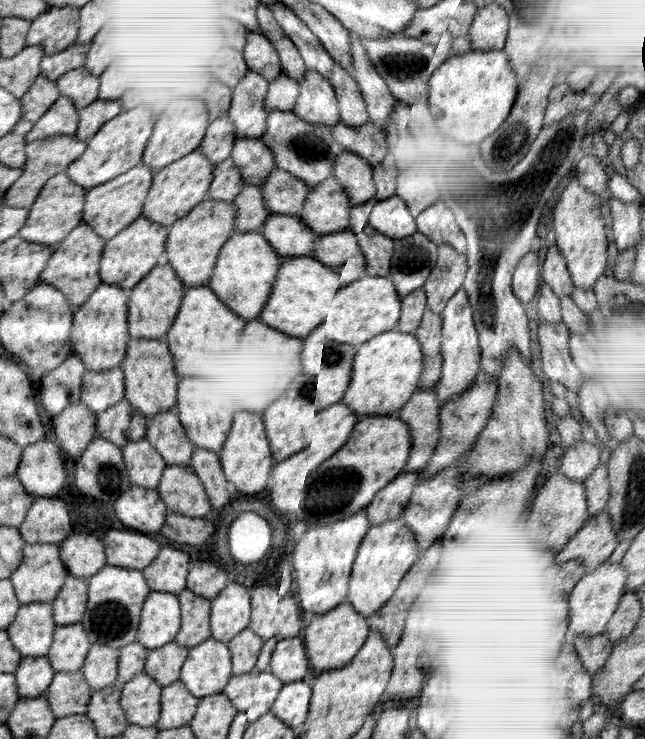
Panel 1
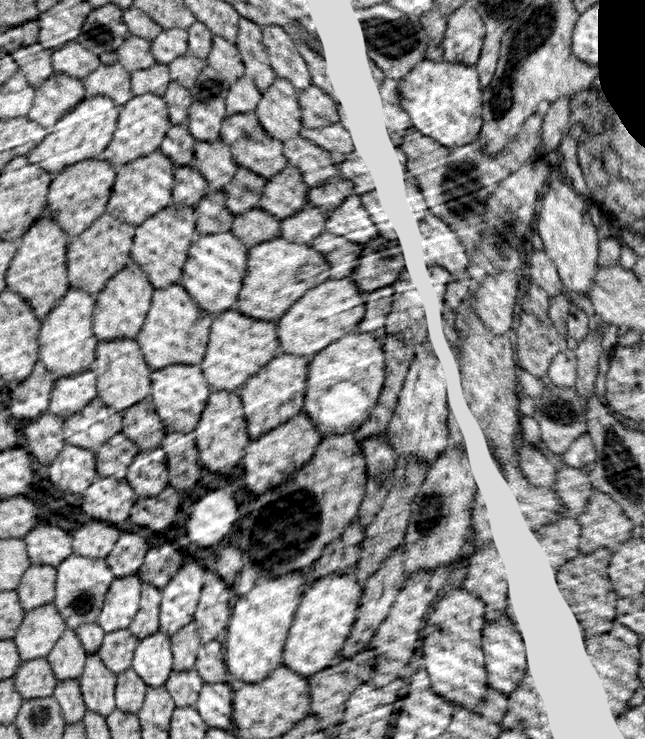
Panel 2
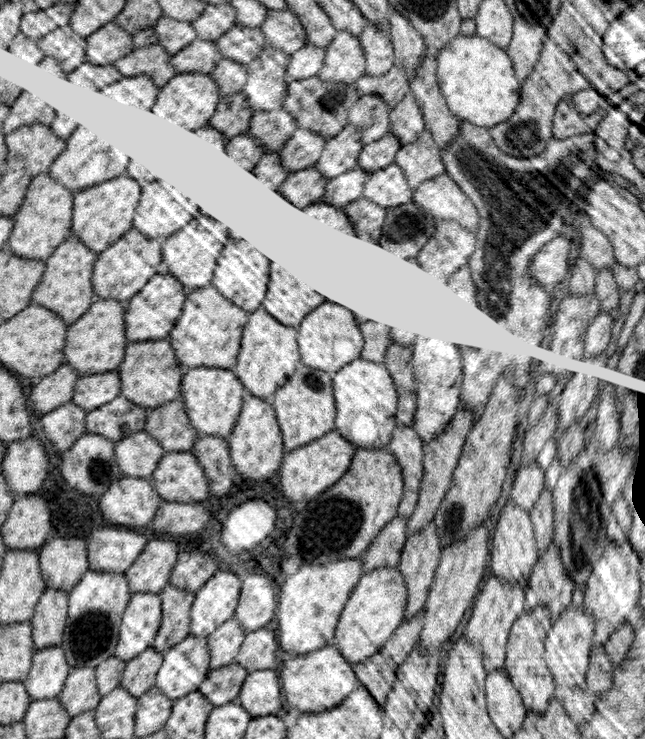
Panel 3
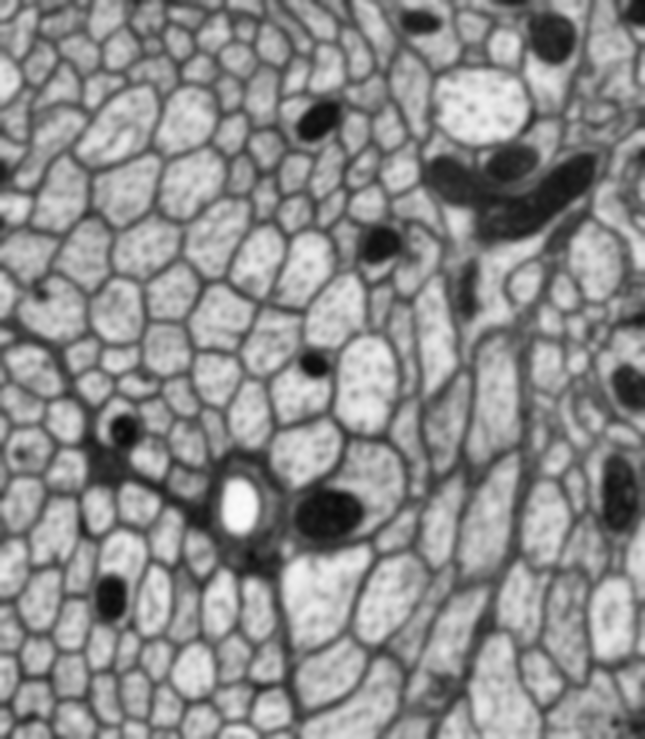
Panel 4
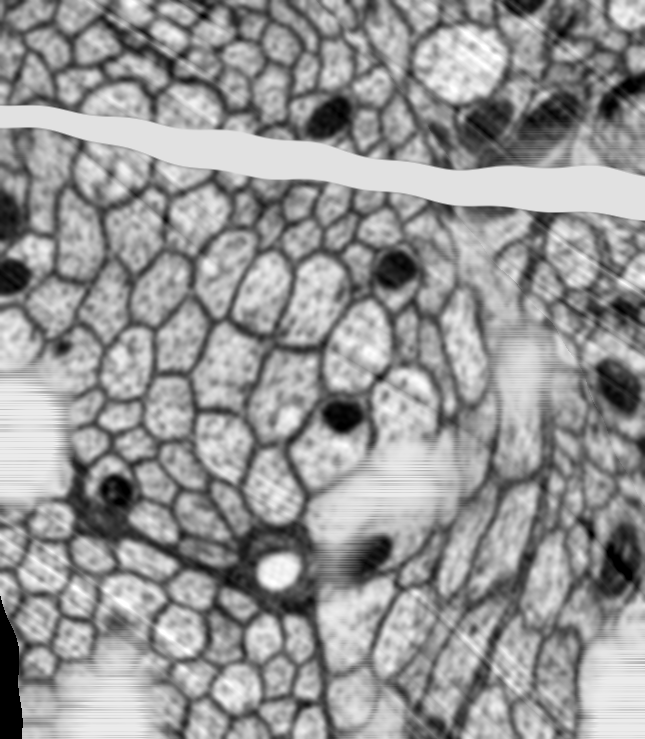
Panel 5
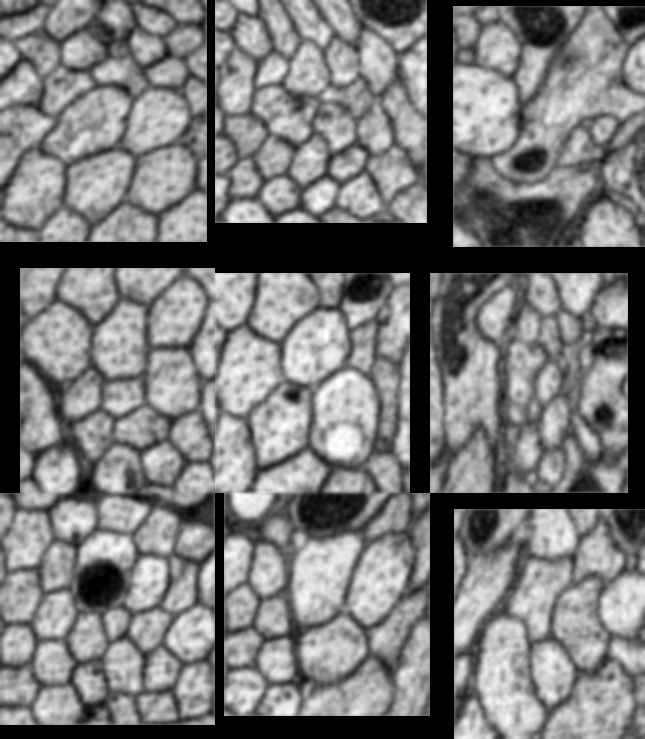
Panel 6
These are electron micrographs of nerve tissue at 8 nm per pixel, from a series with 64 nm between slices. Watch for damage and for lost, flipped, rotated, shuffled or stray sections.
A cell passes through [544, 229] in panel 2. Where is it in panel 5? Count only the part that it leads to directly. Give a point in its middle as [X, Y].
[571, 251]

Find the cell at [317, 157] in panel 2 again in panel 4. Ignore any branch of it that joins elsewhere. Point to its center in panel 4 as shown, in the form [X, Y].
[355, 132]

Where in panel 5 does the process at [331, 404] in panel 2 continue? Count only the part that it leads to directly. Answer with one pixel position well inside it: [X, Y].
[406, 405]

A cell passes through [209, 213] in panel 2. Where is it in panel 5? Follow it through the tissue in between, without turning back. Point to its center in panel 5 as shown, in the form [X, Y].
[271, 224]

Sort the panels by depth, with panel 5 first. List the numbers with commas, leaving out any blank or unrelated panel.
5, 4, 1, 3, 6, 2

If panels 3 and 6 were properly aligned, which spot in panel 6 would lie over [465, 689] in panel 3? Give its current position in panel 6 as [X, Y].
[509, 669]

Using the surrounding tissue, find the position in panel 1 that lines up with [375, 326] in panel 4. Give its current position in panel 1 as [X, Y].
[409, 325]

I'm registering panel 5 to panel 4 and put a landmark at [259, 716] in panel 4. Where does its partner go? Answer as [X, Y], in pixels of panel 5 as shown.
[297, 733]

